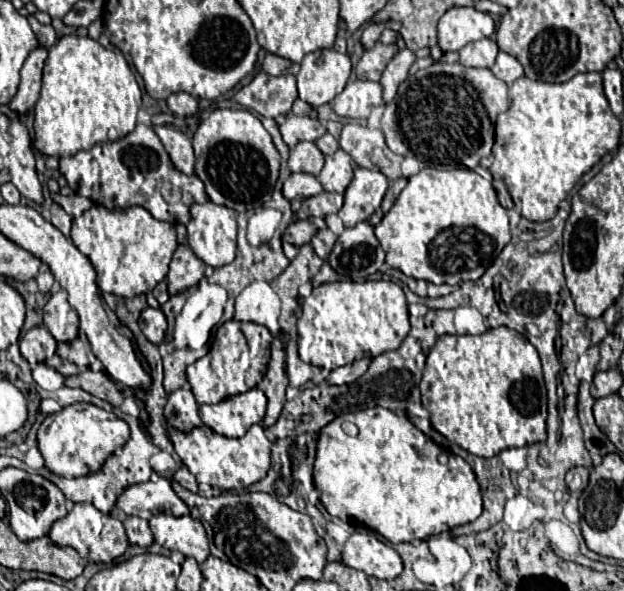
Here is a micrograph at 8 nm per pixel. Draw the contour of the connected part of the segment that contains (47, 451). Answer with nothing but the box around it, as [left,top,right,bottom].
[37,403,129,479]

